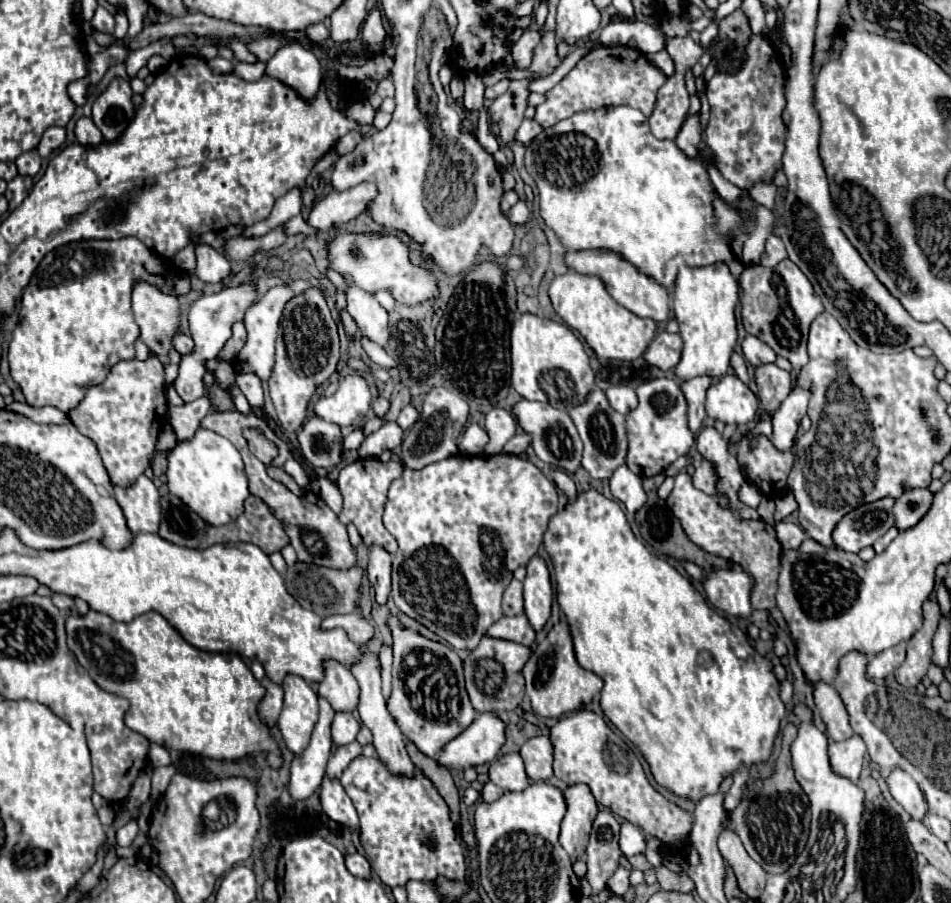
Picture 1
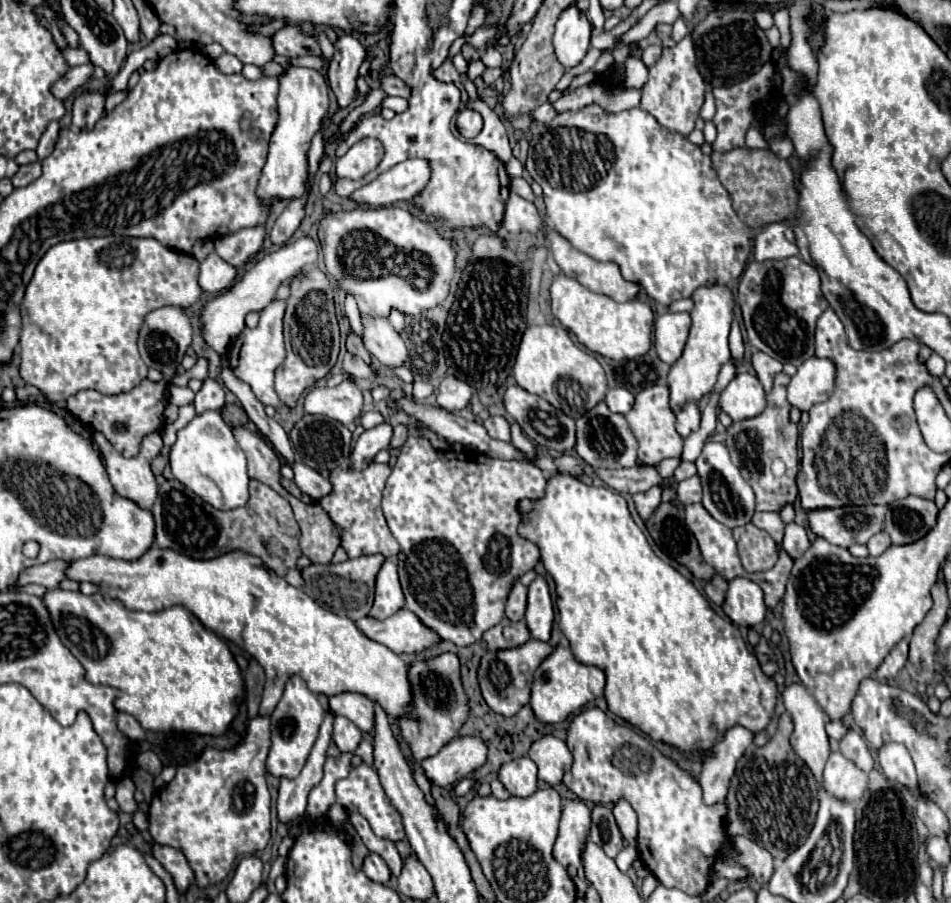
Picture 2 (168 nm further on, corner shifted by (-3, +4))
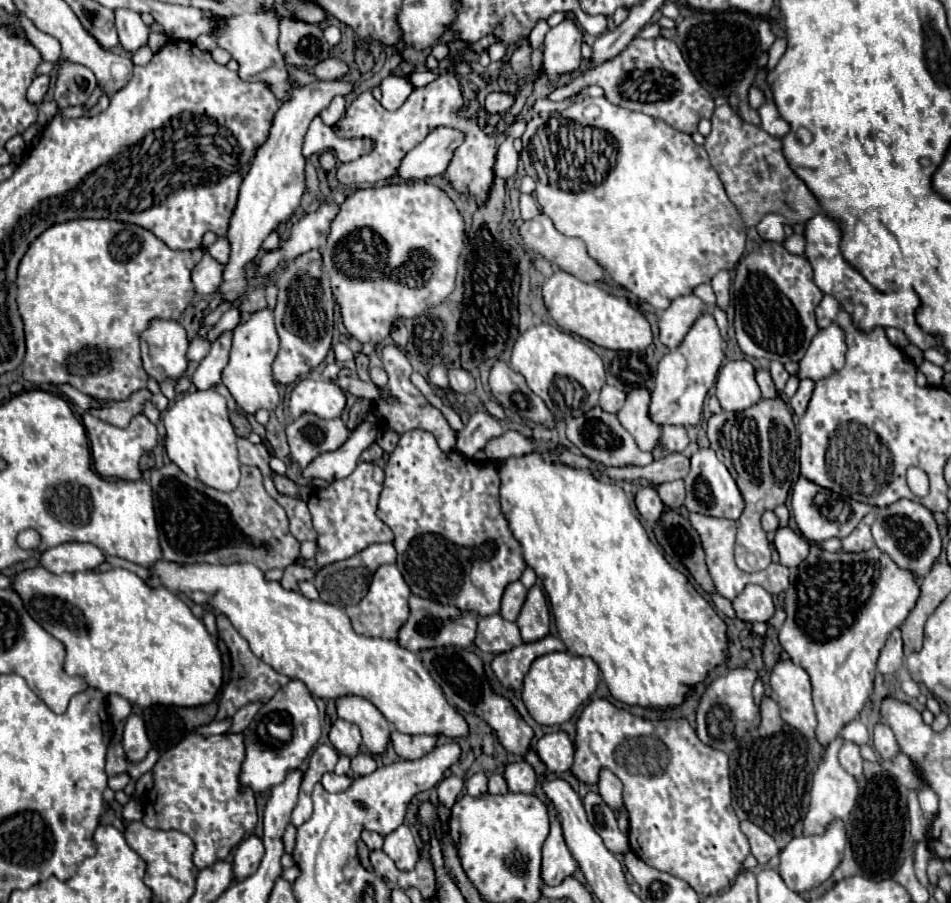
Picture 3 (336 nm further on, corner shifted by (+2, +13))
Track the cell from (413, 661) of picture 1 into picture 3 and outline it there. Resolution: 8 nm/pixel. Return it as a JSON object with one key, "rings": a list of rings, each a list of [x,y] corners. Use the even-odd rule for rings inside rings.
{"rings":[[[393,730],[391,732],[391,740],[393,740],[393,748],[395,752],[405,758],[405,760],[415,760],[425,756],[427,752],[431,752],[437,744],[437,736],[411,736],[411,734],[403,734]]]}

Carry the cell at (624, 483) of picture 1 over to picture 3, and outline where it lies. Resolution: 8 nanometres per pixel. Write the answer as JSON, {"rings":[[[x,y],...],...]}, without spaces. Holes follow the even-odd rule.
{"rings":[[[641,488],[637,494],[635,494],[635,504],[637,504],[637,510],[639,514],[647,520],[647,522],[657,522],[661,512],[665,510],[663,502],[659,502],[659,496],[657,496],[657,490],[655,488]]]}

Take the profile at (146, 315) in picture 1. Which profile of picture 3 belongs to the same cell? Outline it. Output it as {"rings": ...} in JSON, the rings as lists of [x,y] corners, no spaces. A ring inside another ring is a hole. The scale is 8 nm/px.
{"rings":[[[151,320],[149,328],[145,332],[141,332],[141,358],[143,358],[143,366],[147,370],[149,376],[153,376],[157,382],[161,382],[163,378],[171,376],[171,378],[179,378],[185,370],[187,370],[187,332],[185,328],[177,322],[177,320]]]}

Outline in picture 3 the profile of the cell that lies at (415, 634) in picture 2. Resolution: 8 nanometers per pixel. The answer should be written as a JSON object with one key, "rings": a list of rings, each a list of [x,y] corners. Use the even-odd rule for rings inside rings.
{"rings":[[[409,596],[409,610],[409,620],[399,628],[395,642],[411,652],[419,652],[425,648],[445,648],[451,644],[467,648],[467,644],[471,644],[475,638],[477,616],[473,612],[461,612],[453,606],[441,606],[419,596]]]}

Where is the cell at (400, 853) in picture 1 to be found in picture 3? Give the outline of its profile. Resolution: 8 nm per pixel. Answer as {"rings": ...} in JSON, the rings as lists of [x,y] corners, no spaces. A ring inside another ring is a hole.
{"rings":[[[329,772],[329,774],[325,774],[323,776],[323,780],[321,780],[321,784],[323,784],[323,788],[327,790],[327,792],[345,792],[345,788],[349,788],[349,784],[353,784],[353,776],[351,774],[335,774],[335,772]]]}

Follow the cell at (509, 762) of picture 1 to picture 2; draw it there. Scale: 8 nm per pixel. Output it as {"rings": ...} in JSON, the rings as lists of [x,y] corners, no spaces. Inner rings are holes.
{"rings":[[[522,757],[522,759],[514,759],[502,765],[498,779],[514,797],[528,797],[538,789],[536,771],[538,769],[534,761],[530,757]]]}

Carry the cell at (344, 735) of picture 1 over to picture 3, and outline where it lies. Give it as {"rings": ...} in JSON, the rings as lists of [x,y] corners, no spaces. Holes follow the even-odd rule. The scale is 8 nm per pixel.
{"rings":[[[337,718],[333,722],[331,732],[329,732],[329,740],[337,748],[337,752],[347,754],[347,756],[355,756],[361,746],[359,728],[355,724],[349,724],[347,720],[341,720],[341,718]]]}

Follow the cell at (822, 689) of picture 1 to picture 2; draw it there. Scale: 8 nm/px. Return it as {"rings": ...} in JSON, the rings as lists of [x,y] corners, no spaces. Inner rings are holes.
{"rings":[[[852,729],[842,741],[840,741],[840,751],[846,759],[850,759],[858,769],[862,769],[864,773],[870,773],[874,767],[872,755],[868,751],[866,741],[862,739],[858,729]]]}

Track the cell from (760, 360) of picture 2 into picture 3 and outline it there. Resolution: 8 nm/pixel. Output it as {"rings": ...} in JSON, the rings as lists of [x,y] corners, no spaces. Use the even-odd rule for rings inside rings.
{"rings":[[[761,368],[761,370],[757,370],[757,384],[759,384],[759,388],[761,388],[763,398],[773,398],[773,396],[775,396],[775,386],[773,386],[769,368]]]}

